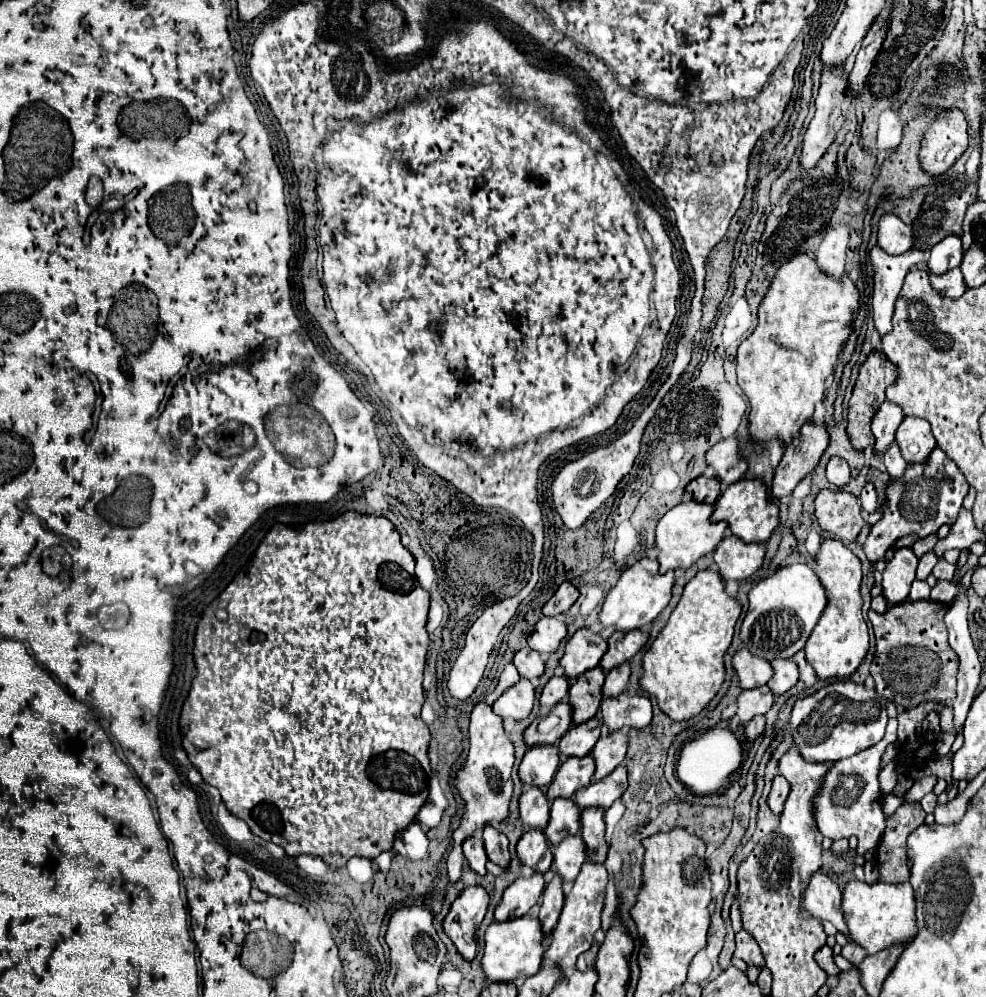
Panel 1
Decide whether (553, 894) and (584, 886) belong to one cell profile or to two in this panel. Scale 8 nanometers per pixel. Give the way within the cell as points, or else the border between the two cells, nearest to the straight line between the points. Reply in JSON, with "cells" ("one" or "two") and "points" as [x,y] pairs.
{"cells":"two","points":[[545,948],[548,947],[548,945],[550,945],[552,931],[555,929],[555,926],[559,921],[564,906],[566,892]]}

